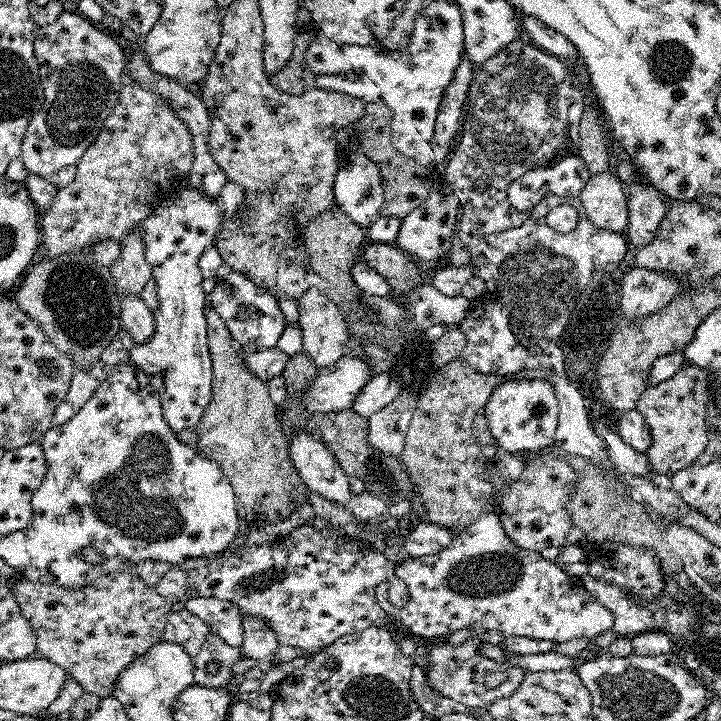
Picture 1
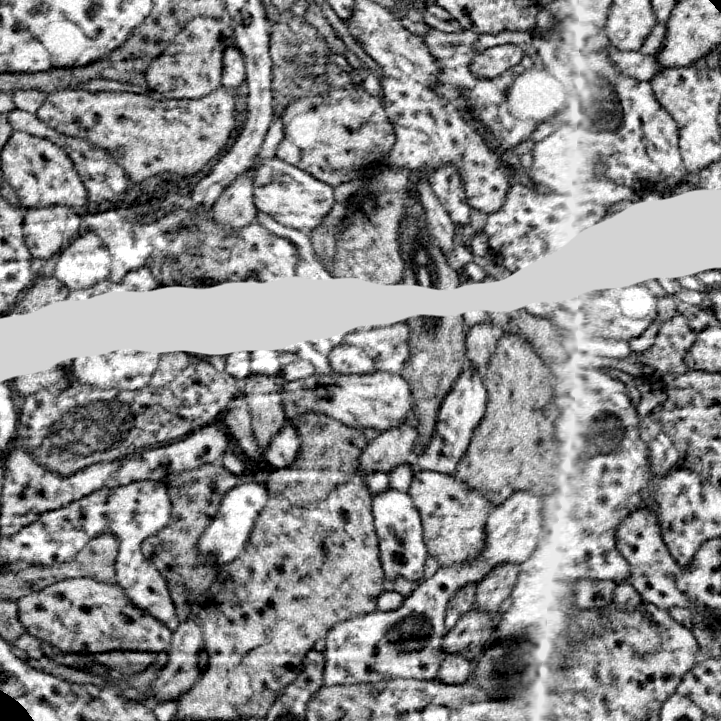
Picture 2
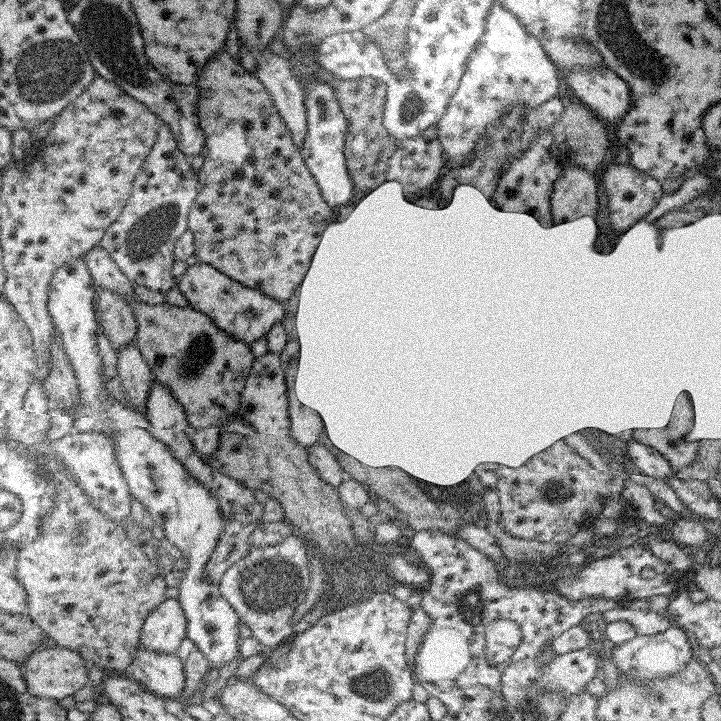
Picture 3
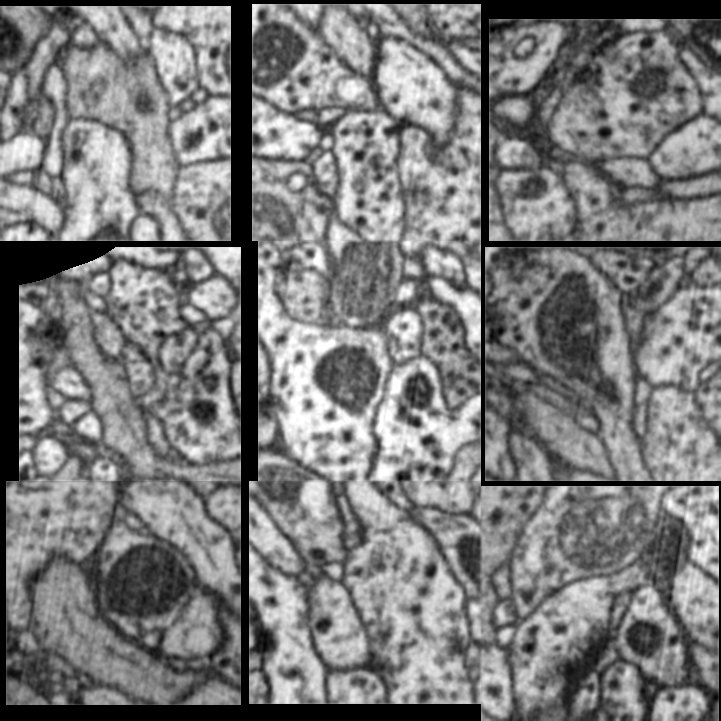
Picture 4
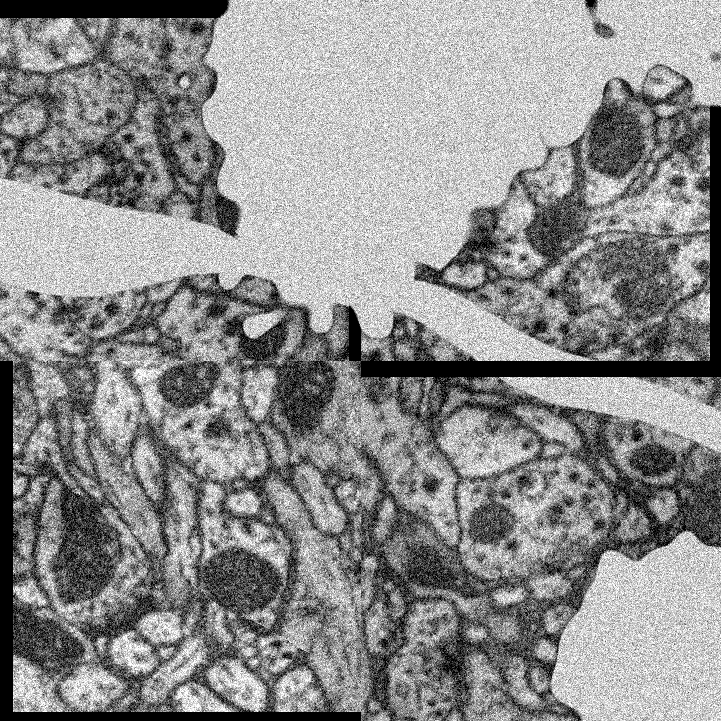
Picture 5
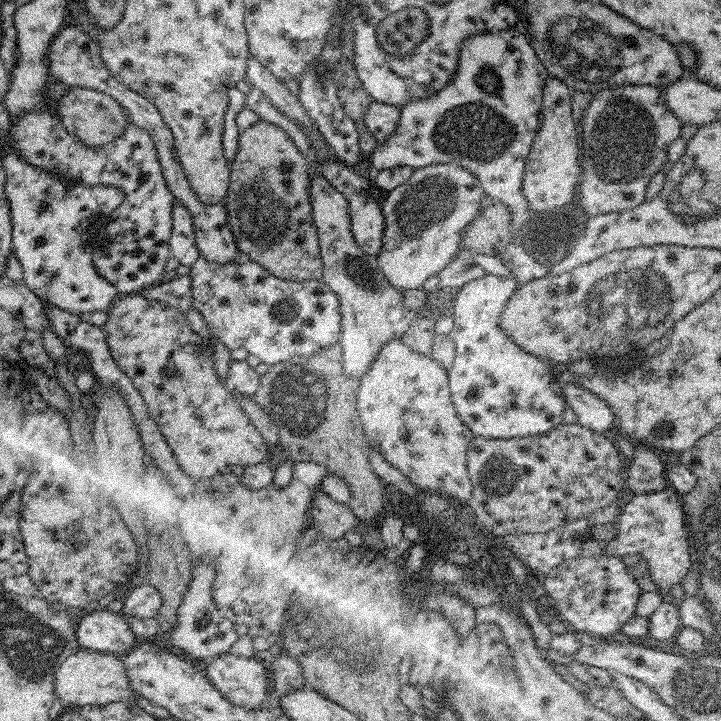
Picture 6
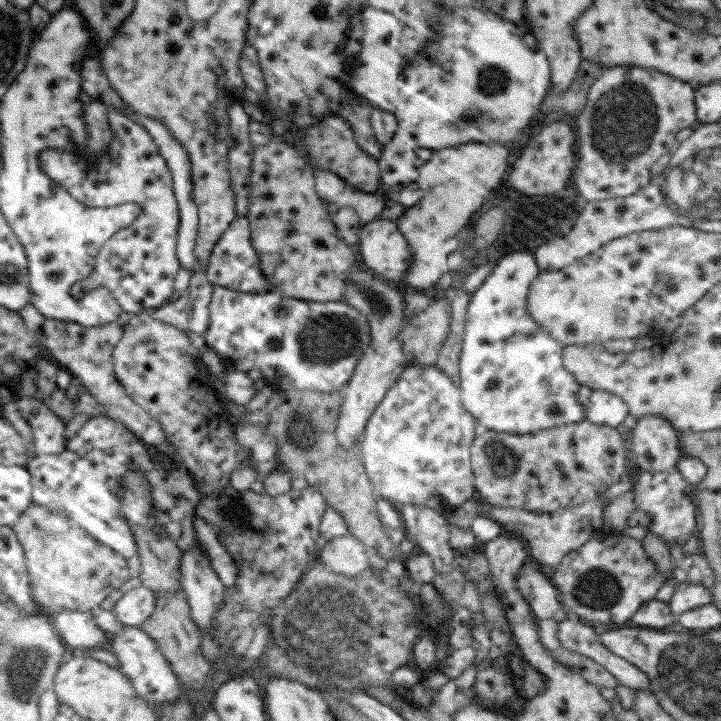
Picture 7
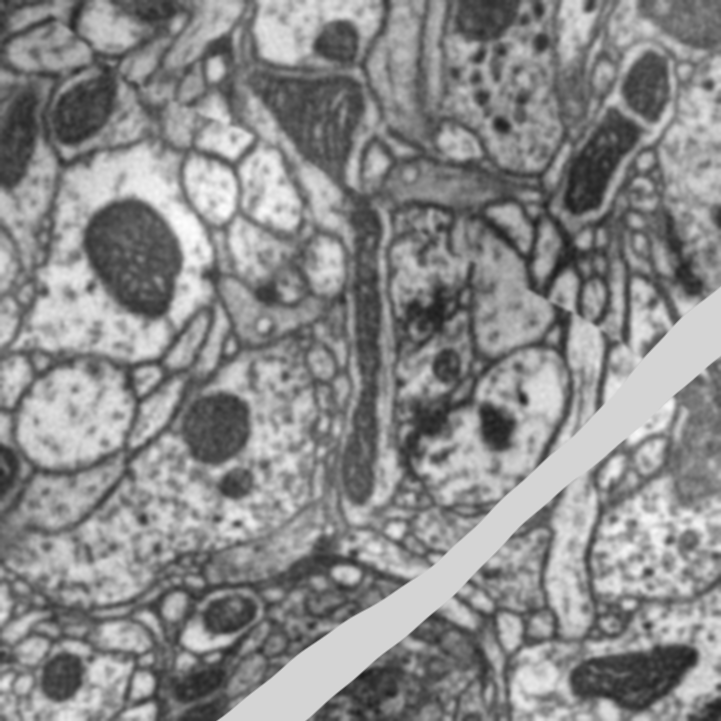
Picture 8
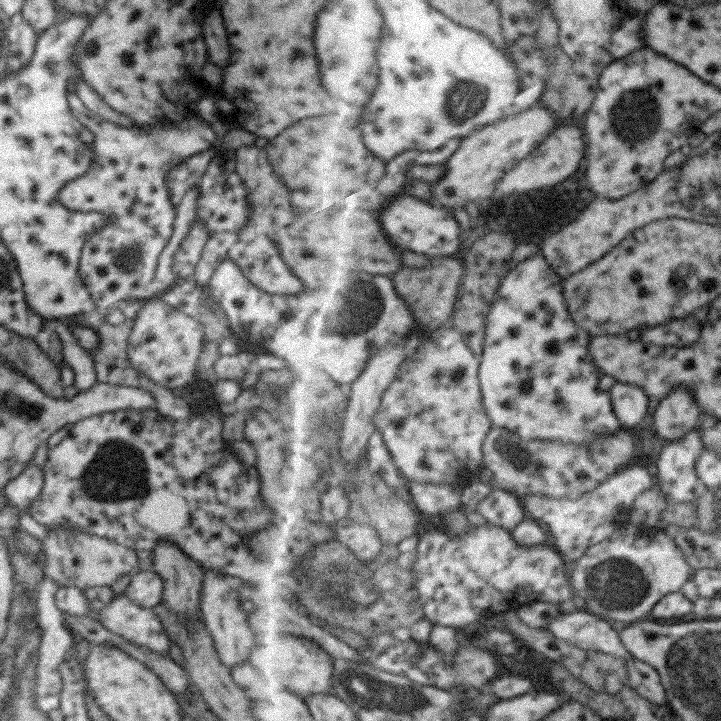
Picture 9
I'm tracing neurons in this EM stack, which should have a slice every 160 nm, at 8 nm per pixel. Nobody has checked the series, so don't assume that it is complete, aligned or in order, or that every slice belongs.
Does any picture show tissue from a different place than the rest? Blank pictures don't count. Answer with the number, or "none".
8

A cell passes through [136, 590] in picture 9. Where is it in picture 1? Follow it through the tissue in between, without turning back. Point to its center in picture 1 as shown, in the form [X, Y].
[149, 689]

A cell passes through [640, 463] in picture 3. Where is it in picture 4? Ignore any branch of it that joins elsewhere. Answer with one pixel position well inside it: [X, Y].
[514, 153]

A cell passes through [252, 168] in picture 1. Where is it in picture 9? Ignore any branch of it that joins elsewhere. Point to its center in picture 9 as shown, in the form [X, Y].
[315, 239]

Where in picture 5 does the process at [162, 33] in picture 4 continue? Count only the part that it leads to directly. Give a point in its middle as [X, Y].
[260, 388]

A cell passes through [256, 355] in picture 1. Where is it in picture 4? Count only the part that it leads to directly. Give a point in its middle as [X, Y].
[260, 47]

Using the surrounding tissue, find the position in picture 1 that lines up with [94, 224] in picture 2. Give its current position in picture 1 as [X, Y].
[614, 231]

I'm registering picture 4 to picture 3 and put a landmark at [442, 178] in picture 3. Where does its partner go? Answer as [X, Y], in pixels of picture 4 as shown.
[356, 325]

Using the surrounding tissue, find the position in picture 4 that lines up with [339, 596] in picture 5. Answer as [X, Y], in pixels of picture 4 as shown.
[52, 616]

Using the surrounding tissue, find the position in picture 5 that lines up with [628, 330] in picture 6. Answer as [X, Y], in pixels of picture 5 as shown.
[615, 314]

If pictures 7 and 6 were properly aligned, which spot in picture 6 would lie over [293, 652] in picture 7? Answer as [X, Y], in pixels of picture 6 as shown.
[301, 640]

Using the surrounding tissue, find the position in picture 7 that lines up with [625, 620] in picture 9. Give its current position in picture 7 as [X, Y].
[609, 623]

